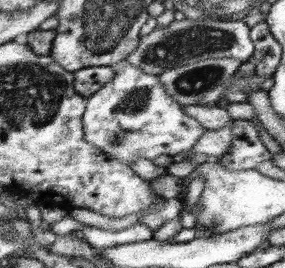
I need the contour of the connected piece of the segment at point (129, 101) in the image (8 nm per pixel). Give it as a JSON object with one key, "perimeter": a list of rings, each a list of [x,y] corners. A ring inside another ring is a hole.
{"perimeter":[[[127,61],[115,65],[115,75],[98,92],[88,99],[84,115],[85,140],[90,145],[106,153],[110,159],[122,164],[130,164],[136,159],[154,160],[161,155],[175,158],[187,152],[206,132],[198,120],[188,116],[182,105],[165,89],[159,75],[146,74]]]}

